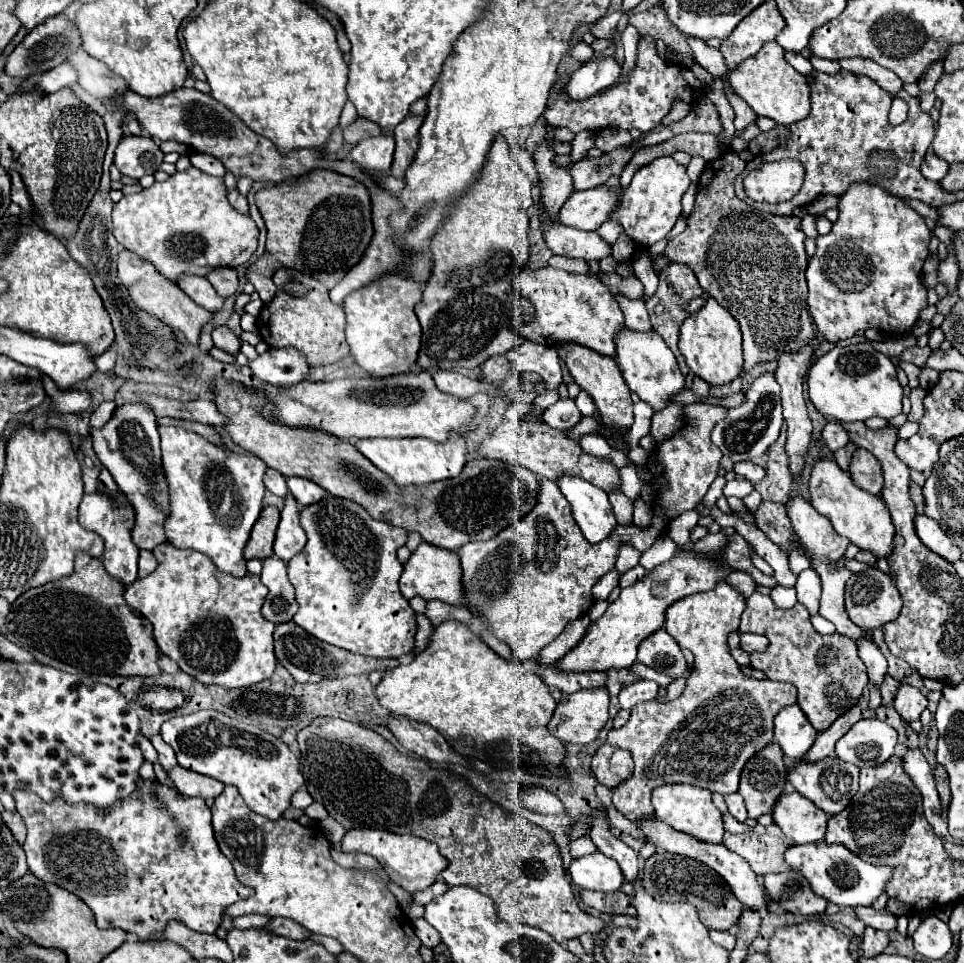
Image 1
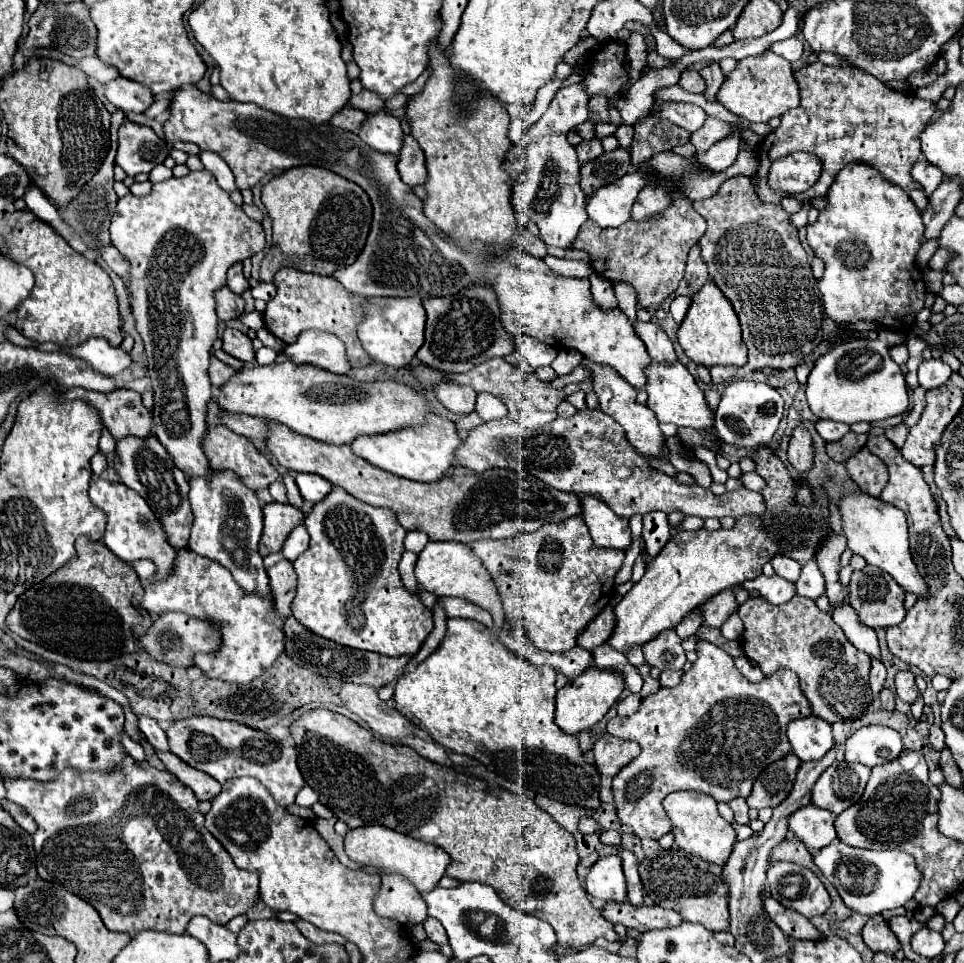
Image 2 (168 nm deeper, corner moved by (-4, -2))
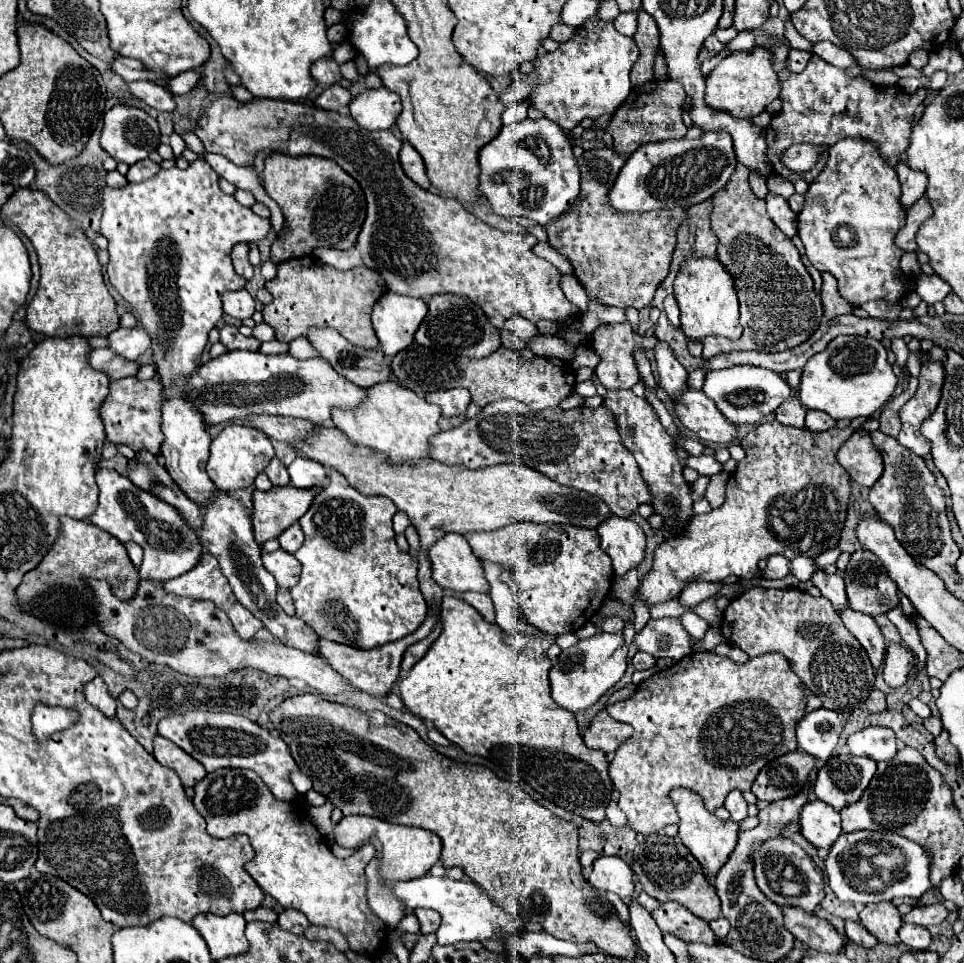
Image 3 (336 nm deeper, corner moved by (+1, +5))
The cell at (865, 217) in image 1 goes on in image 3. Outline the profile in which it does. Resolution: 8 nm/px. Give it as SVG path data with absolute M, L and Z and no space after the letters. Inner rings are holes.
M859 137L837 141L829 149L829 159L823 171L809 185L803 211L797 215L797 235L803 241L811 265L817 271L829 271L839 281L841 297L847 299L853 307L859 307L871 299L897 303L907 291L909 279L899 267L899 259L903 253L895 245L895 235L905 221L905 213L899 205L899 195L901 185L897 181L895 169L881 159L879 149L873 143Z

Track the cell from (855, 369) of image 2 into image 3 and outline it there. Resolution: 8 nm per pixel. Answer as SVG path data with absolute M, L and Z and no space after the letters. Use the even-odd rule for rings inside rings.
M839 335L803 367L799 399L807 409L825 411L833 419L857 419L871 417L879 411L891 399L895 387L897 377L881 341L859 335Z

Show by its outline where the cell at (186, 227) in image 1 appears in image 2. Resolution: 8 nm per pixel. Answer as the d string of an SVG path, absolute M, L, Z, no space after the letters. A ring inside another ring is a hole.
M196 170L184 178L172 176L166 182L154 184L148 196L138 198L128 194L120 198L116 214L112 216L110 238L132 266L128 290L136 328L146 348L148 374L154 386L154 434L188 478L204 476L210 472L210 464L200 442L206 432L206 404L212 390L206 370L218 326L214 290L226 284L226 270L232 264L242 262L264 248L264 230L260 222L250 220L242 208L230 200L228 192L214 184L214 176L208 170Z

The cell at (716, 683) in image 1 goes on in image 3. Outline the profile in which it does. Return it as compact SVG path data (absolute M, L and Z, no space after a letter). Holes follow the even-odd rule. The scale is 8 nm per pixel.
M711 651L691 653L689 657L683 657L671 667L655 673L643 681L629 699L607 707L613 719L633 727L633 735L629 741L619 745L609 765L611 781L621 793L619 809L627 815L627 825L637 833L653 835L663 827L677 823L677 809L669 797L675 787L699 793L705 809L715 813L715 809L723 807L729 791L749 791L763 765L797 749L797 723L819 707L821 699L805 689L781 653L751 657L741 665Z

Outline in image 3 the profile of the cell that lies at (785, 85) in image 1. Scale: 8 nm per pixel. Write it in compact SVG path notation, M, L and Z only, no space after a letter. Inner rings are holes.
M753 47L749 51L733 51L721 59L721 63L709 71L705 77L705 103L713 111L723 111L733 117L753 119L759 115L773 99L779 97L777 73L771 67L771 53L763 47Z

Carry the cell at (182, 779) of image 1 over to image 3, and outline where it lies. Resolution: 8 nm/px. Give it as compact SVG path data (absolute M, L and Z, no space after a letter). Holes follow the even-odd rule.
M161 735L155 737L153 757L155 757L161 765L173 769L173 771L179 775L179 779L181 779L181 783L183 783L185 787L195 787L195 785L205 777L205 773L207 773L205 767L203 767L197 759L193 759L189 753L185 753L185 751L183 751L181 747L177 747L173 741L163 739Z

